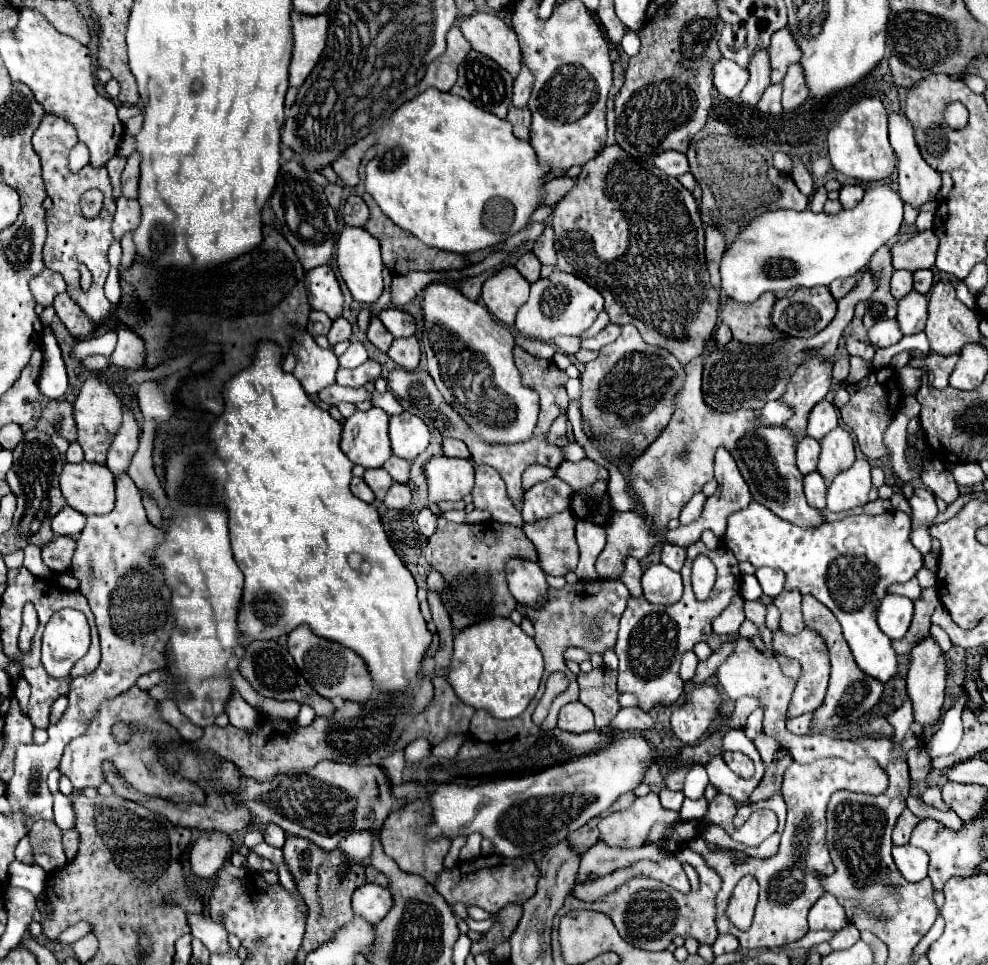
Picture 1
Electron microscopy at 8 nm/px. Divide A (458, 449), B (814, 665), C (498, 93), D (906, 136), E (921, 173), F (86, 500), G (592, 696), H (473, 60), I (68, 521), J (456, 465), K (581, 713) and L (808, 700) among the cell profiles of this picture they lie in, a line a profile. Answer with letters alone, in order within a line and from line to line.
A
B L
C H
D E
F
G
I
J
K

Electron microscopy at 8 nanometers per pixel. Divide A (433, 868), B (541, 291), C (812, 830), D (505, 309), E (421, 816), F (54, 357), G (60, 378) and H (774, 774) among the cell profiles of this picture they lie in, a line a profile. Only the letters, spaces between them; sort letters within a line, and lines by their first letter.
A E
B
C
D
F G
H

